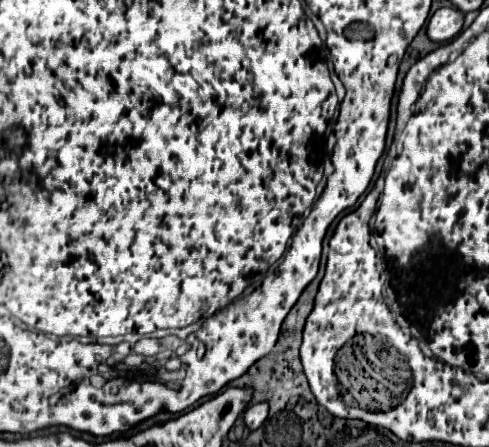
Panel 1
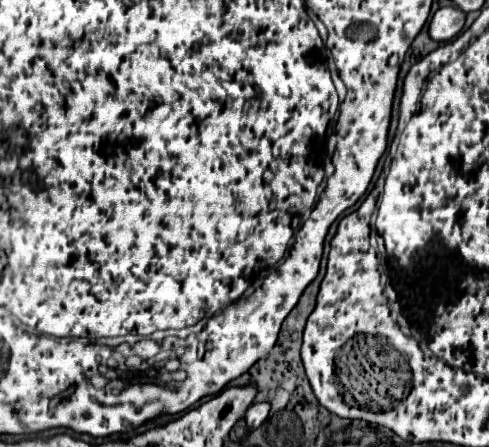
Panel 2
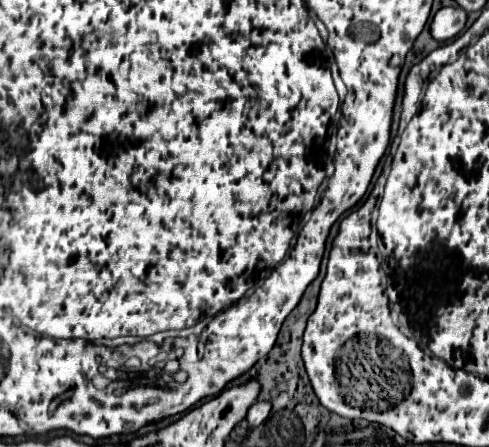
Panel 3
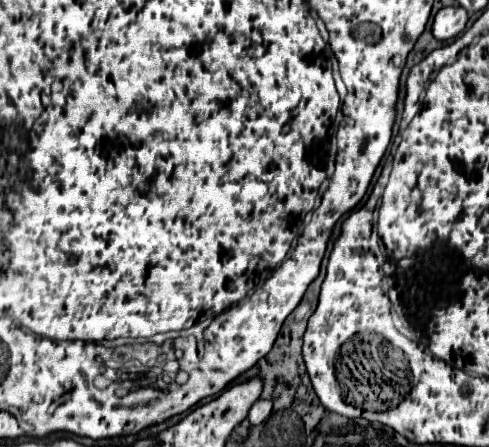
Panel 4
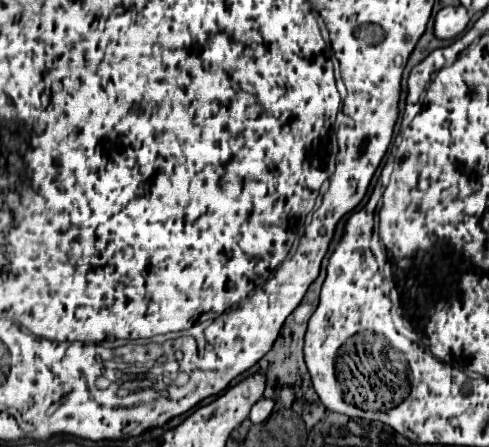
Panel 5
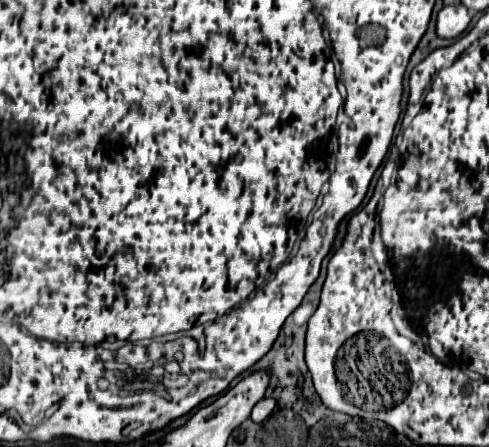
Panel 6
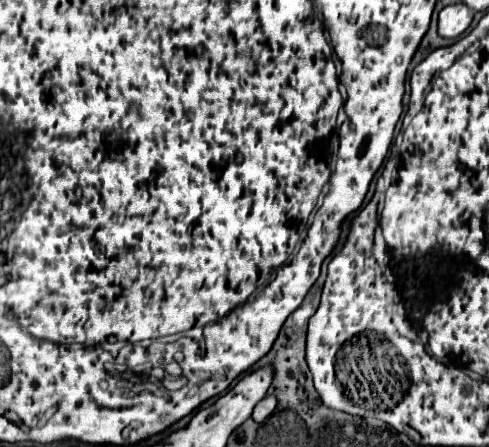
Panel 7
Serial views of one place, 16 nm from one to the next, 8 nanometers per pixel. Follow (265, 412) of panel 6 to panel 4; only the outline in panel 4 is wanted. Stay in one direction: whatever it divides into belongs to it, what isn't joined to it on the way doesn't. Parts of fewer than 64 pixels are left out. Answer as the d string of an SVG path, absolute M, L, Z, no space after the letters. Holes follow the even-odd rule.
M258 400L258 402L250 408L250 412L248 412L250 424L252 424L252 426L262 424L262 422L270 416L270 410L272 410L272 402L270 402L270 400Z

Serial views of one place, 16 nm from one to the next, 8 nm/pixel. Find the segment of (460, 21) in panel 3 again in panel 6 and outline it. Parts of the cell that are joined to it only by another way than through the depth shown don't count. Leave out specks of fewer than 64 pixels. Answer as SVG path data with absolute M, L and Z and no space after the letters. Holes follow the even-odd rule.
M462 4L444 6L436 18L436 34L440 38L458 38L468 28L470 18L470 12Z

